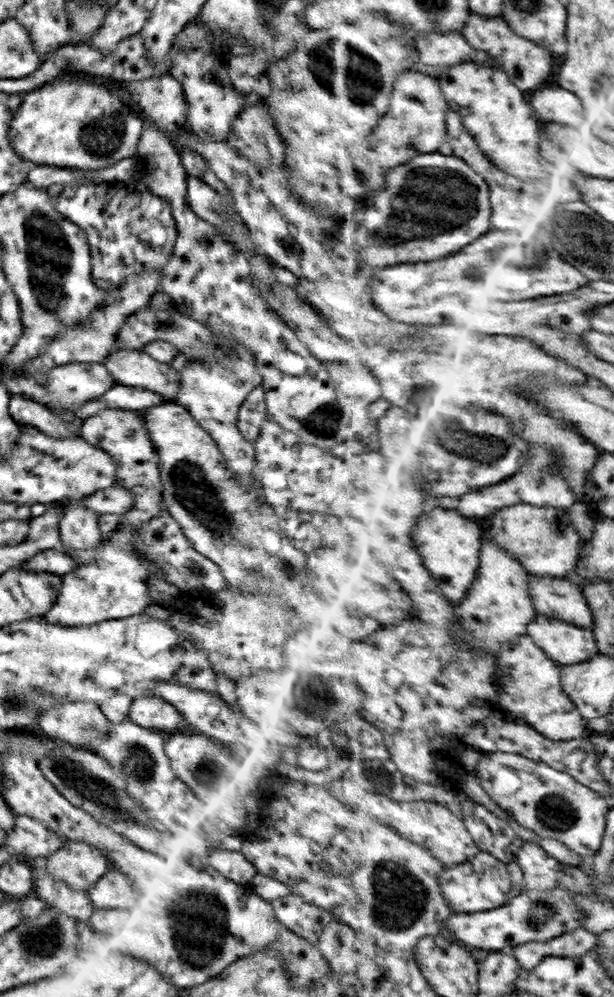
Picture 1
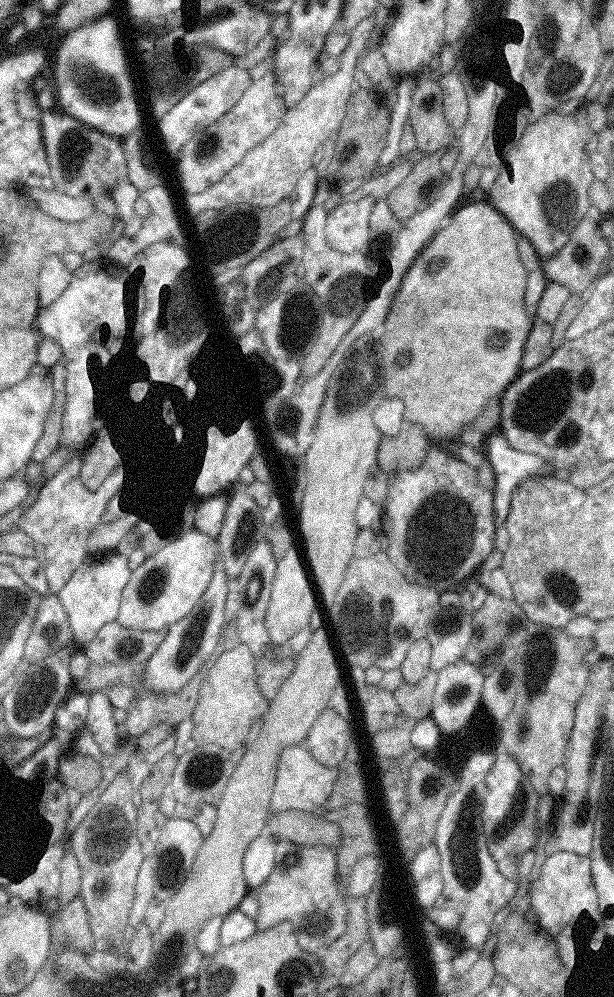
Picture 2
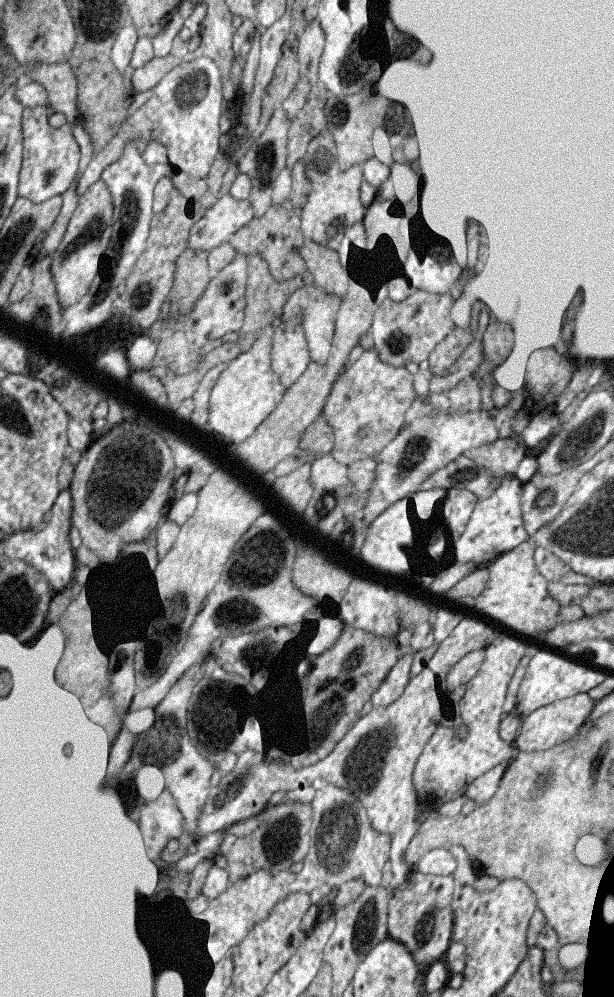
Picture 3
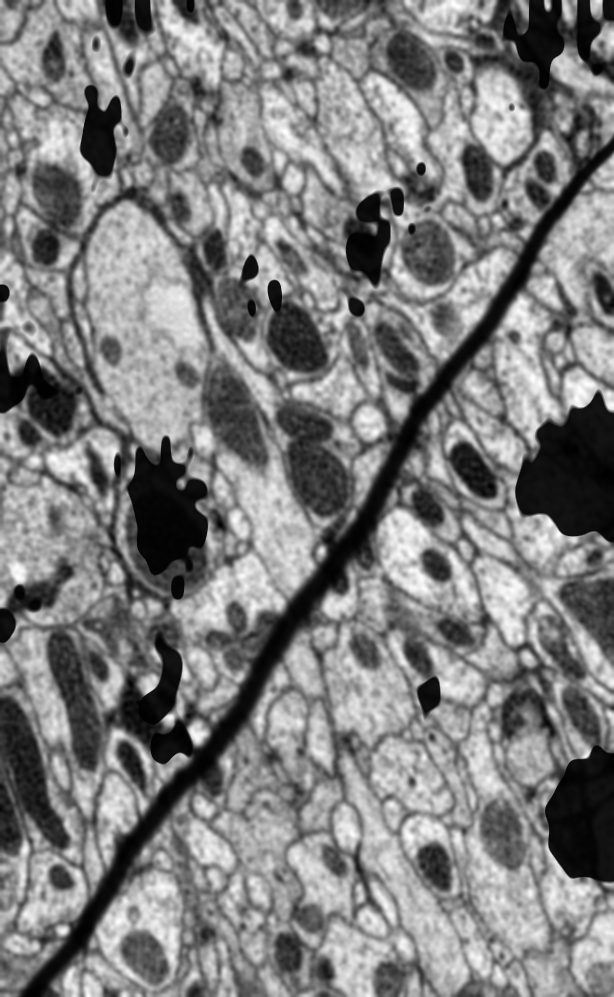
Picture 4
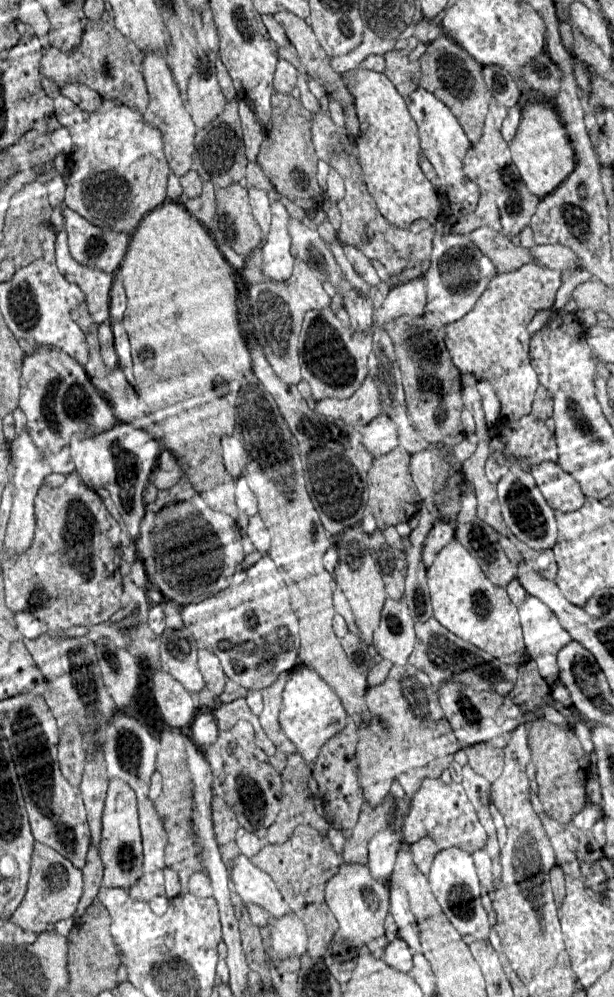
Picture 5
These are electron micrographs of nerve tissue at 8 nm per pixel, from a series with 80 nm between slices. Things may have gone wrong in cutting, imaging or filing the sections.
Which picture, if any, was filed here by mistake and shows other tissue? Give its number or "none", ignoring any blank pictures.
1

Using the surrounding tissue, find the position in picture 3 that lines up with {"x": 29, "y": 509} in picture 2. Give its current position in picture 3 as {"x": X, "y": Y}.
{"x": 540, "y": 619}

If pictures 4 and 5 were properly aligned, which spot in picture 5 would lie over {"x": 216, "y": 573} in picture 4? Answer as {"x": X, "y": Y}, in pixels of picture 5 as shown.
{"x": 234, "y": 579}

